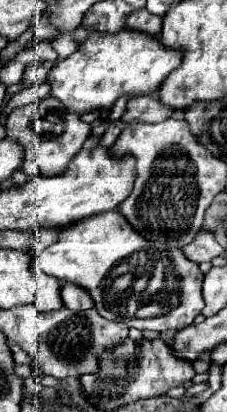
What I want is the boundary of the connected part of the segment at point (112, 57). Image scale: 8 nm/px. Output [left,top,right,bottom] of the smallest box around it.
[47,29,181,115]

